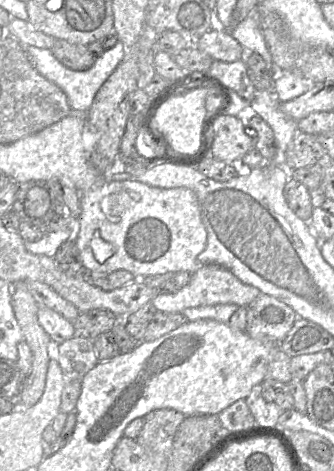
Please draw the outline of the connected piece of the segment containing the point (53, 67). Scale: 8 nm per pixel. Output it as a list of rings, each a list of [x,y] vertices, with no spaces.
[[[118,41],[113,48],[106,50],[102,56],[96,58],[91,68],[85,71],[76,71],[63,65],[52,54],[50,49],[29,46],[25,47],[25,50],[37,71],[63,90],[67,96],[71,109],[85,112],[88,112],[96,93],[117,66],[124,60],[127,52],[123,43]]]

